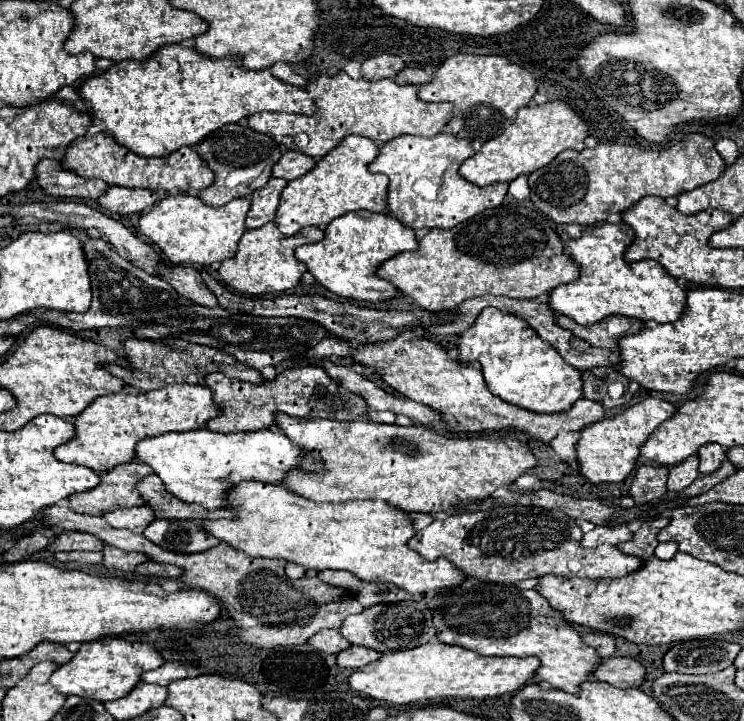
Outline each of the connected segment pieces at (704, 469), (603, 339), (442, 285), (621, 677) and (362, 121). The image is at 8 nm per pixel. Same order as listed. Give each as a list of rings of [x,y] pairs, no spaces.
[[[707,444],[699,450],[699,472],[713,474],[721,468],[725,460],[725,450],[719,444]]]
[[[557,316],[557,324],[561,328],[571,330],[577,338],[589,342],[593,348],[617,348],[619,340],[609,336],[607,322],[609,322],[609,318],[605,318],[593,326],[579,326],[577,322],[571,322],[571,318],[567,318],[567,316]]]
[[[513,200],[499,208],[485,210],[479,216],[455,228],[431,230],[419,242],[419,250],[403,252],[387,260],[379,268],[379,276],[395,284],[403,296],[413,298],[419,308],[429,312],[439,312],[439,310],[453,310],[461,302],[483,294],[507,296],[507,298],[537,298],[545,292],[551,292],[559,284],[567,284],[579,278],[579,266],[575,266],[573,258],[565,254],[559,234],[551,228],[551,220],[543,212],[533,208],[531,202]]]
[[[607,658],[601,666],[593,672],[595,680],[607,682],[617,688],[639,688],[645,682],[647,668],[635,658]]]
[[[339,72],[335,78],[321,74],[307,86],[309,96],[323,104],[323,110],[313,116],[293,116],[293,114],[253,114],[245,120],[257,132],[263,132],[275,138],[279,144],[287,146],[289,150],[299,150],[313,158],[323,158],[339,146],[339,142],[349,134],[359,134],[371,138],[377,144],[385,144],[391,138],[401,134],[413,134],[423,138],[437,136],[447,122],[453,118],[453,106],[449,102],[429,104],[419,100],[417,86],[399,86],[393,80],[353,80],[345,72]]]

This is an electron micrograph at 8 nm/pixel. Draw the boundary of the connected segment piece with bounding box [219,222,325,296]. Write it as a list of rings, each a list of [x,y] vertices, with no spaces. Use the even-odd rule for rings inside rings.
[[[269,222],[257,230],[247,230],[239,242],[239,250],[235,258],[225,260],[219,268],[221,280],[233,288],[239,294],[245,296],[265,296],[265,294],[281,294],[285,290],[295,288],[301,282],[301,276],[307,272],[307,266],[303,266],[295,258],[295,248],[303,244],[319,242],[325,236],[325,232],[317,226],[307,226],[295,236],[283,236],[275,222]]]

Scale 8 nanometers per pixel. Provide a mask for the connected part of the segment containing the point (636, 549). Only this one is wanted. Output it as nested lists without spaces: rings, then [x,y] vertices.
[[[657,518],[657,520],[649,520],[649,522],[643,522],[641,528],[633,534],[633,538],[629,542],[623,542],[619,544],[617,548],[625,554],[633,554],[633,556],[639,556],[643,560],[647,558],[653,558],[653,550],[657,548],[657,534],[659,530],[663,530],[665,526],[669,524],[669,518]]]

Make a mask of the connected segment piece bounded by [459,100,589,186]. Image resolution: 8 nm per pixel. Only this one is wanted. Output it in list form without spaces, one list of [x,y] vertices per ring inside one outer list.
[[[553,100],[541,106],[531,104],[531,106],[519,108],[515,122],[497,138],[485,142],[475,156],[467,158],[461,164],[459,172],[465,180],[477,186],[487,186],[495,182],[511,182],[521,174],[531,174],[547,166],[559,152],[567,148],[583,150],[587,136],[589,136],[589,126],[563,100]]]

